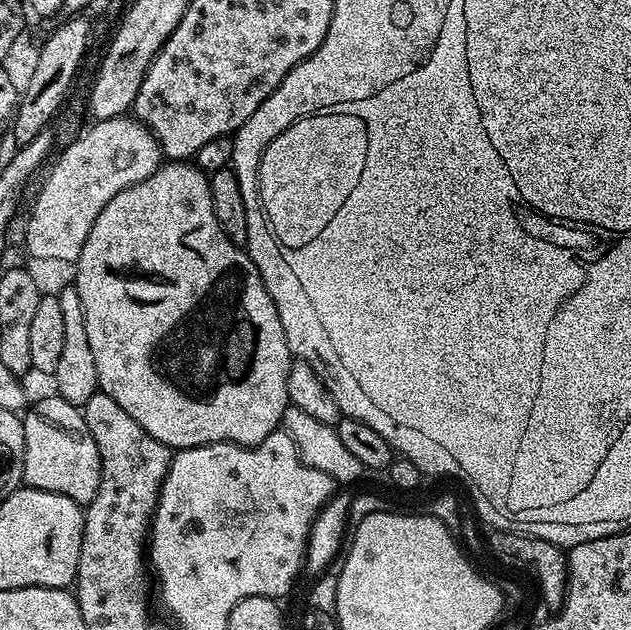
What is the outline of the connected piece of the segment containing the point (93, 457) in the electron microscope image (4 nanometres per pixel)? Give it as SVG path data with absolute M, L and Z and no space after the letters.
M55 394L44 396L36 405L34 404L22 416L23 483L29 488L62 494L75 504L86 506L92 501L94 494L98 494L102 462L98 446L94 446L94 434L90 434L90 426L86 426L83 411Z

